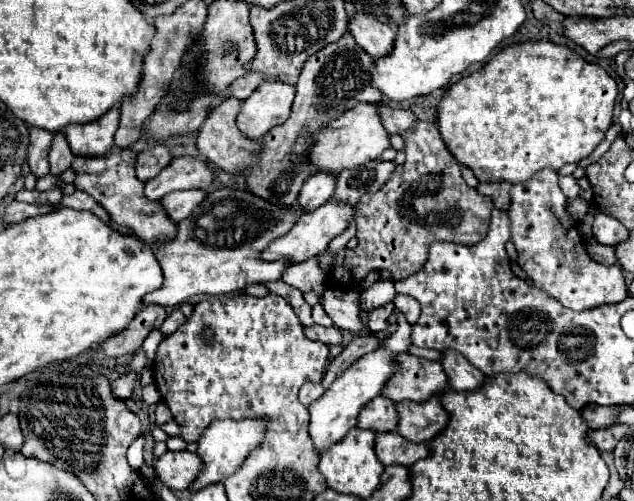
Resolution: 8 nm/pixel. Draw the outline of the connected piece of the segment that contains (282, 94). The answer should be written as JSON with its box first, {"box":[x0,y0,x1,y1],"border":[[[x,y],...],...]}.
{"box":[236,81,296,139],"border":[[[262,81],[260,87],[242,101],[236,117],[240,131],[246,137],[262,139],[274,125],[284,123],[290,113],[296,87],[284,81]]]}

